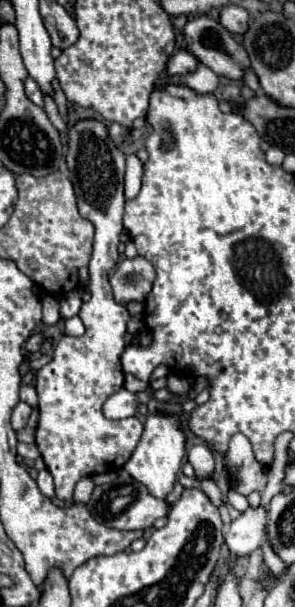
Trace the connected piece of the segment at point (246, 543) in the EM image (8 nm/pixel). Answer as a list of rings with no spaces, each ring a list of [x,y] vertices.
[[[264,505],[248,507],[244,513],[240,513],[240,517],[230,523],[226,533],[230,553],[234,557],[240,557],[250,555],[254,549],[258,549],[266,535],[266,523],[268,523],[268,509]]]

